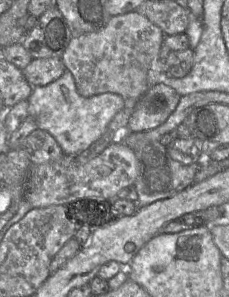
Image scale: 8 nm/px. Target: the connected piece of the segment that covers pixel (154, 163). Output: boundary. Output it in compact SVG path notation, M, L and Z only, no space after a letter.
M124 131L117 141L122 141L130 147L139 161L139 173L134 182L138 200L137 209L147 206L158 200L169 198L194 183L194 178L202 162L184 165L170 156L166 146L159 140L148 140L144 132Z

